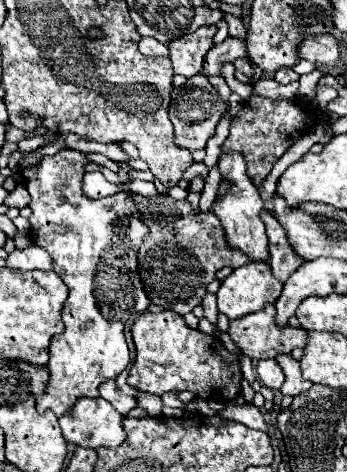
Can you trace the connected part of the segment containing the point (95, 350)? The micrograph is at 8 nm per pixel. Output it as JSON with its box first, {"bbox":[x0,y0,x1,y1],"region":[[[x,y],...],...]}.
{"bbox":[24,150,150,418],"region":[[[60,150],[56,156],[44,156],[40,166],[24,172],[26,188],[32,198],[32,240],[50,254],[52,270],[68,288],[68,298],[62,304],[62,322],[66,326],[66,332],[54,336],[48,362],[50,380],[46,384],[46,392],[36,400],[40,414],[52,410],[58,418],[70,414],[70,408],[78,402],[78,398],[98,398],[98,386],[126,370],[130,352],[124,340],[124,326],[130,318],[146,312],[150,304],[138,276],[136,260],[136,252],[146,238],[148,228],[140,222],[138,210],[126,192],[118,192],[102,200],[90,200],[82,194],[82,176],[86,164],[86,154],[76,150]]]}

